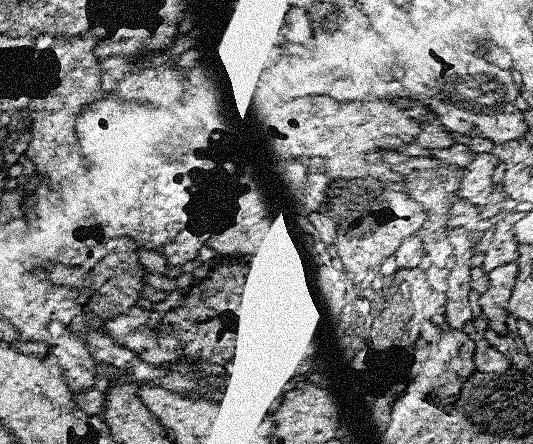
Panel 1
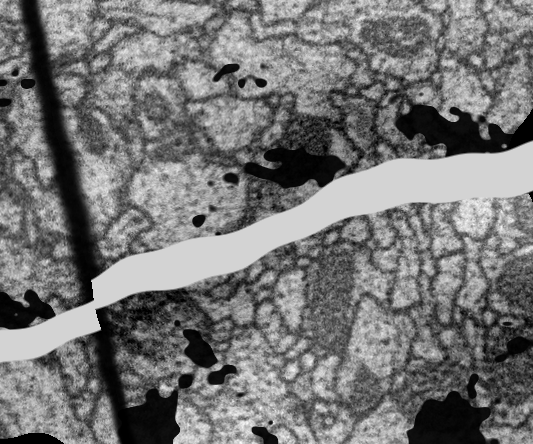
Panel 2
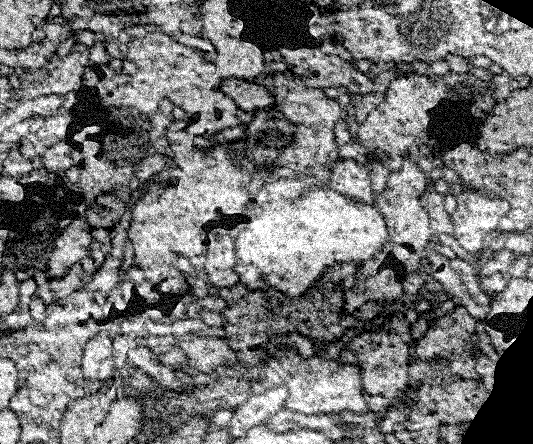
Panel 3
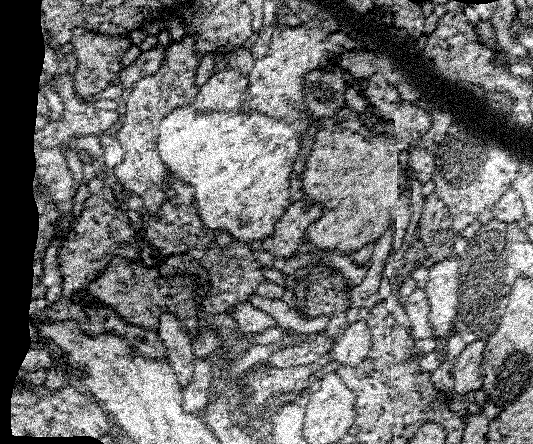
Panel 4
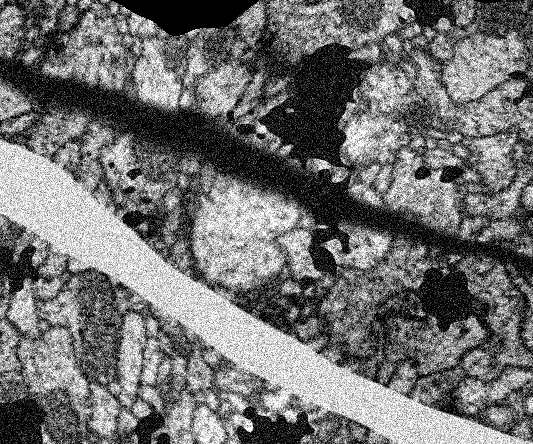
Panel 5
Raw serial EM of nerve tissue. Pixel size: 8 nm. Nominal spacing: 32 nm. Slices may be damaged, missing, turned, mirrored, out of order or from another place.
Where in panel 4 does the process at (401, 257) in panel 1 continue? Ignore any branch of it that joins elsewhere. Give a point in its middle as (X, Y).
(509, 210)

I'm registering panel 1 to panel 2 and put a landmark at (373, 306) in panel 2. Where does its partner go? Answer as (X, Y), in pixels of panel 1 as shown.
(433, 331)

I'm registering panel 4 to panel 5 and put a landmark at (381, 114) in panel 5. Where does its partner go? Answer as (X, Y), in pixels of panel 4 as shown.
(219, 6)

